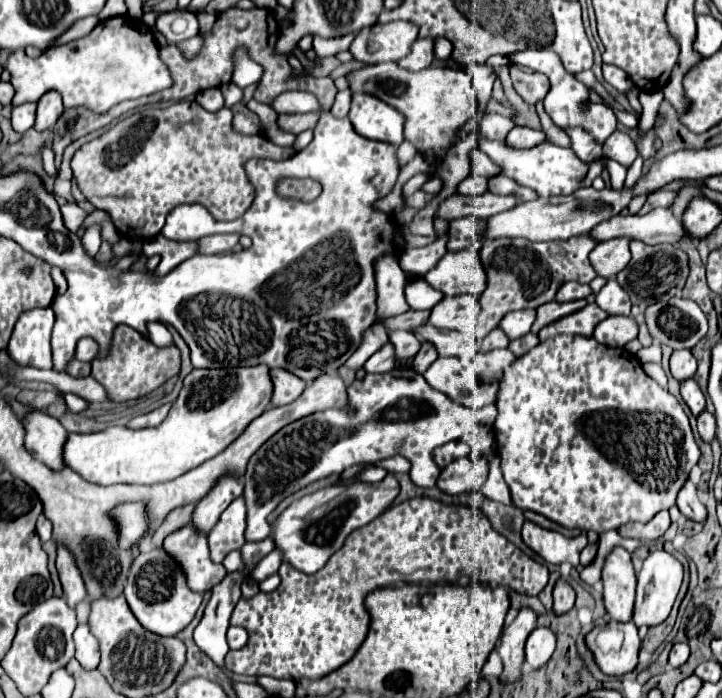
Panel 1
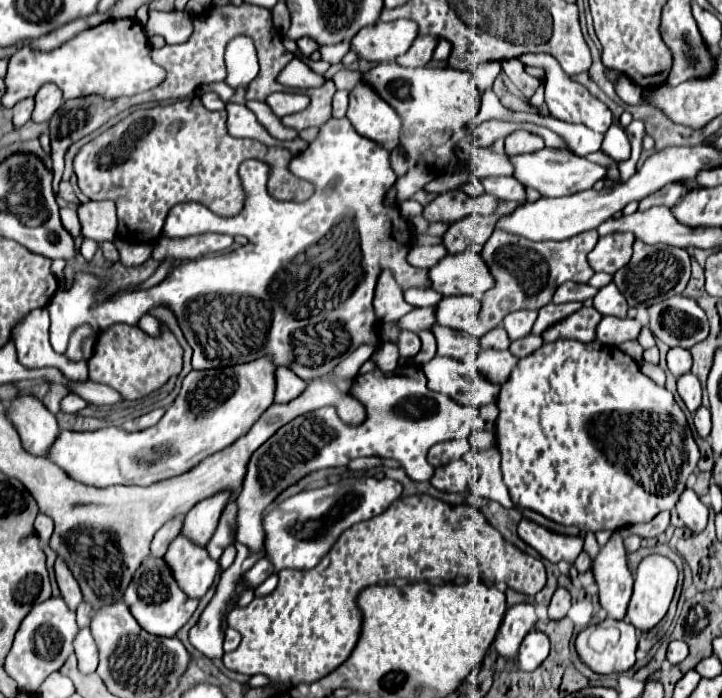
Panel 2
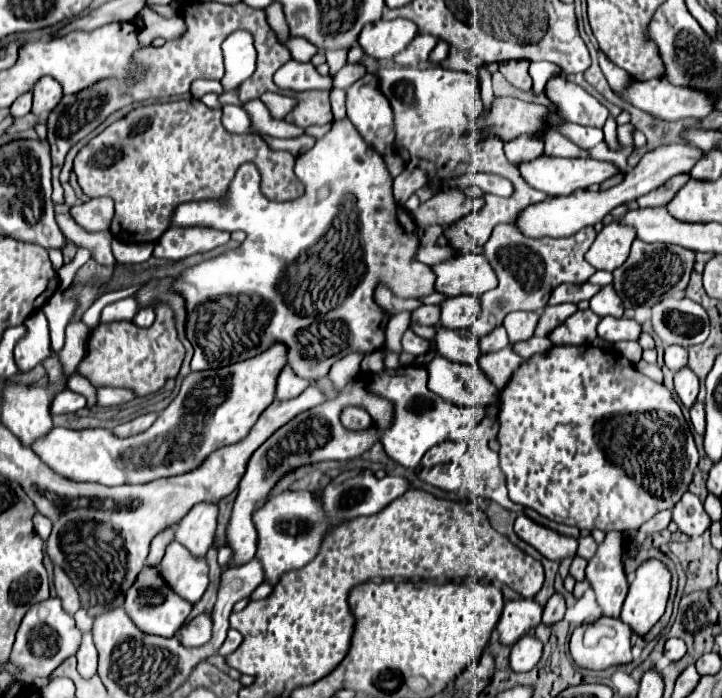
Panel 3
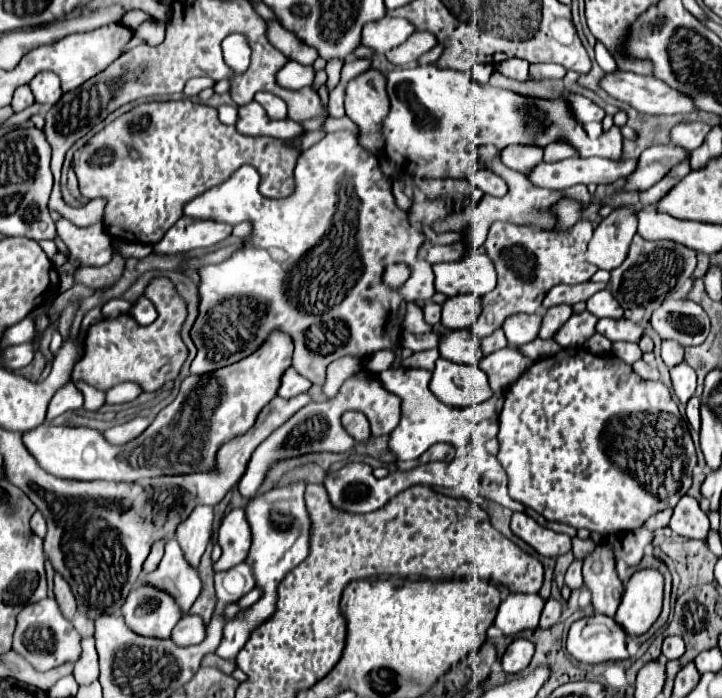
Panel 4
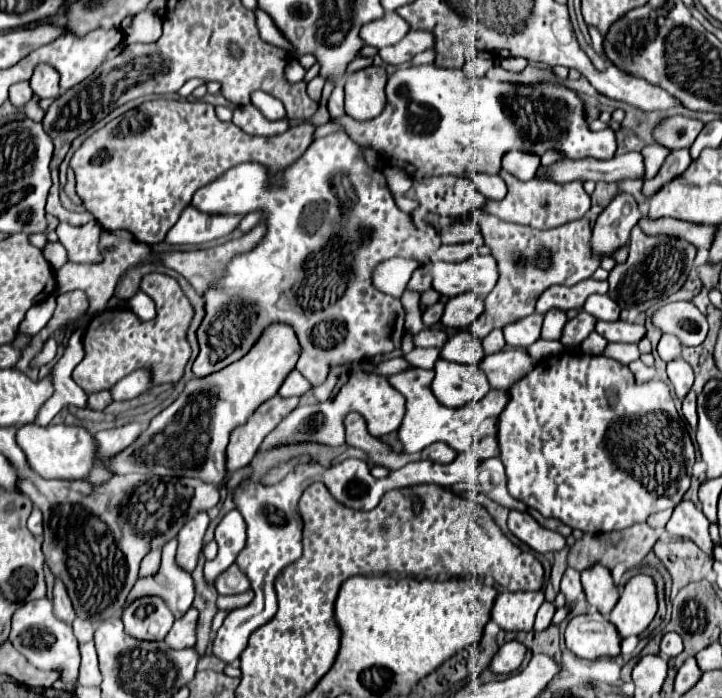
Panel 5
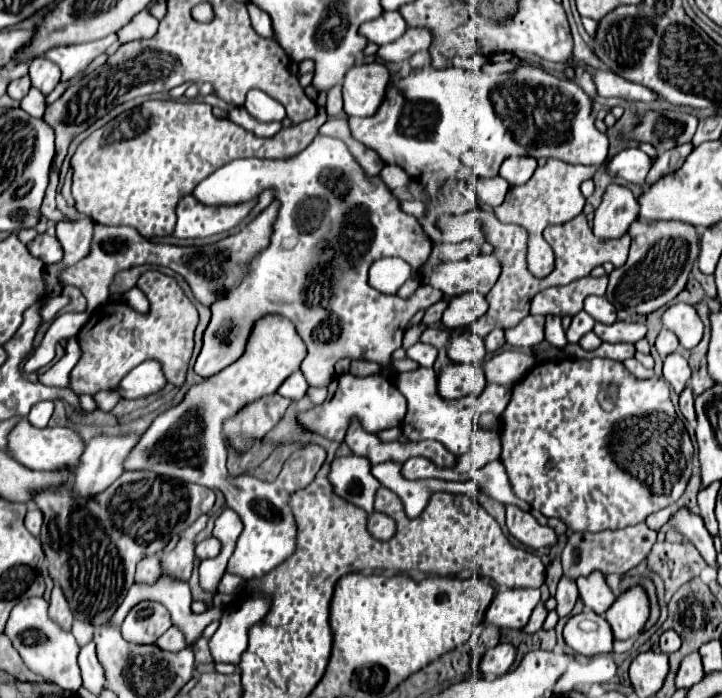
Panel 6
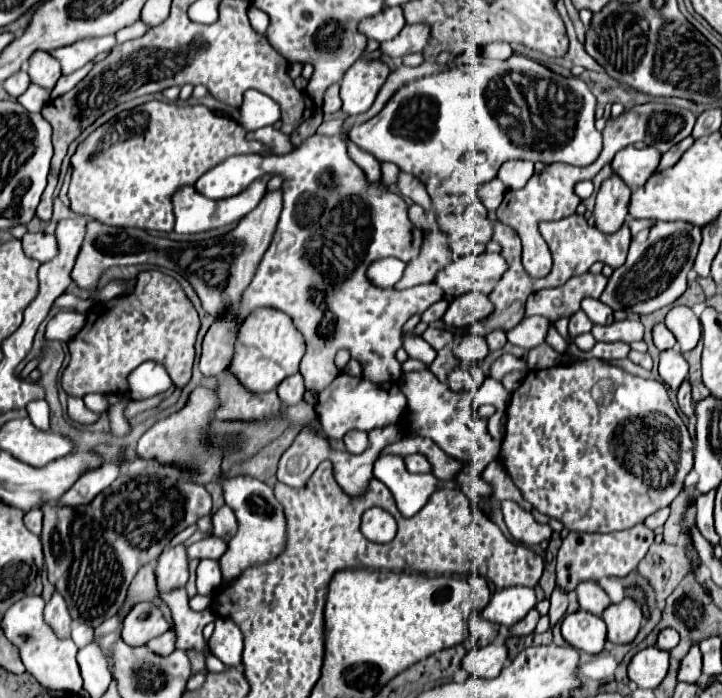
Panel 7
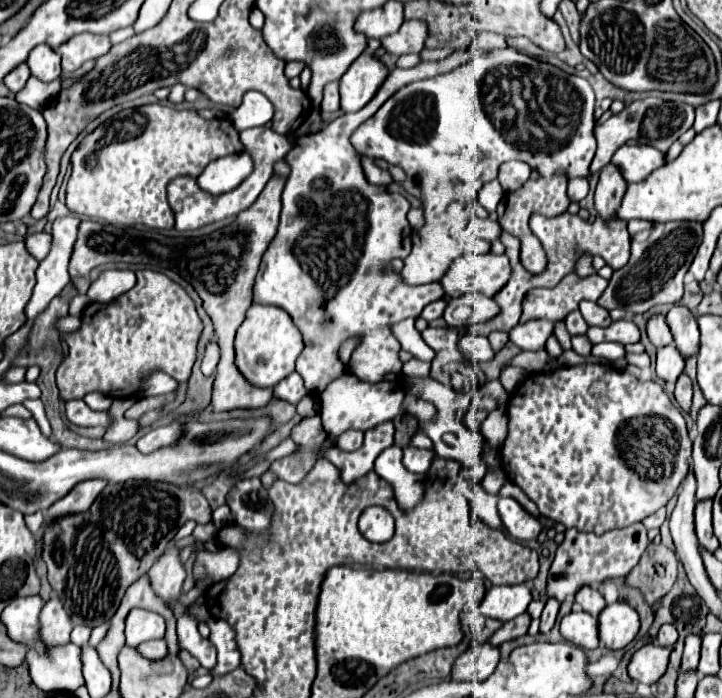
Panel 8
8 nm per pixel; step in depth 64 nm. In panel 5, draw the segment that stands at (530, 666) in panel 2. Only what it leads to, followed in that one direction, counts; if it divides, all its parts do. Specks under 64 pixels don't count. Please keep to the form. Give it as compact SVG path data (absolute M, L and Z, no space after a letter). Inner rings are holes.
M516 640L506 642L506 644L500 646L498 652L492 656L492 662L490 662L488 668L490 668L494 674L510 674L510 672L514 672L514 670L520 666L524 654L526 654L526 648L524 648L520 642L516 642Z

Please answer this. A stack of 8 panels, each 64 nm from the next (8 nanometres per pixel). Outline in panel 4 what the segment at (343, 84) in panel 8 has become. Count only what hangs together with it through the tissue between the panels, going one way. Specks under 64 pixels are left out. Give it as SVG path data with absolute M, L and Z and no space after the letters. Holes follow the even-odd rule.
M370 68L352 78L346 86L346 116L360 128L360 144L378 154L384 148L380 138L380 124L388 114L386 78L382 72Z

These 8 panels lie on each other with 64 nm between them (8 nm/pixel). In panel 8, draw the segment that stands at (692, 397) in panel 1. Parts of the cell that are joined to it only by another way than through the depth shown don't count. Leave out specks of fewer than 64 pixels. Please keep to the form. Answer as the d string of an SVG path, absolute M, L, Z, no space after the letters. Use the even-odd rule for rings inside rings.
M674 344L662 346L656 352L656 374L666 382L666 386L674 386L676 376L684 372L684 358L680 356L678 348Z

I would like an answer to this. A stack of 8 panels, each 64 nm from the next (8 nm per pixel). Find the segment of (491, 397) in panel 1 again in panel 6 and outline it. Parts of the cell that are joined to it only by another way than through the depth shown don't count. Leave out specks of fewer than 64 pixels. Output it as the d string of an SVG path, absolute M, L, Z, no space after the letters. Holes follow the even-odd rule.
M450 364L438 374L438 388L440 396L444 398L464 398L470 394L480 394L484 386L486 380L482 366L478 366L478 378L476 366L472 364Z

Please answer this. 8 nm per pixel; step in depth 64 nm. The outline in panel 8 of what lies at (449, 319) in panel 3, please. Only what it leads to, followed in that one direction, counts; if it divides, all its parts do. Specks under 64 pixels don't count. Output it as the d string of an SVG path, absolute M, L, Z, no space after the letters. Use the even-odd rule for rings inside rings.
M470 292L466 296L460 296L460 298L448 302L444 320L452 328L462 328L462 326L470 326L470 324L488 322L498 314L500 314L500 306L492 298L488 298L480 292Z

